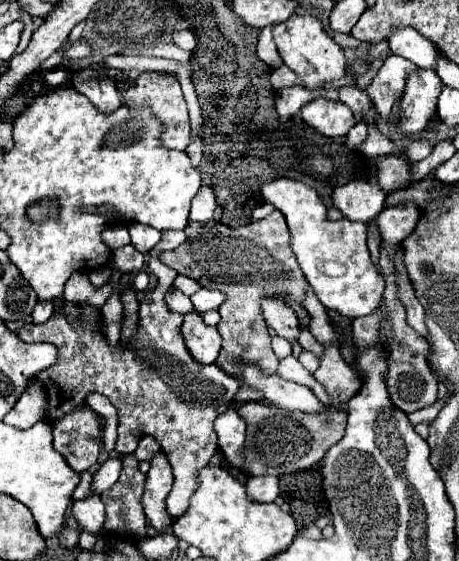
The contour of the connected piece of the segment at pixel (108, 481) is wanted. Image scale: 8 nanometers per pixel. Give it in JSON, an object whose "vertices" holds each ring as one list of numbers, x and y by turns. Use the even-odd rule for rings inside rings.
{"vertices":[[108,459,92,477,92,493,104,493,108,491,116,481,118,481,118,473,120,473,120,461,118,459]]}

